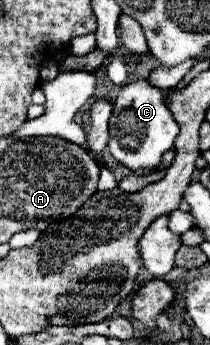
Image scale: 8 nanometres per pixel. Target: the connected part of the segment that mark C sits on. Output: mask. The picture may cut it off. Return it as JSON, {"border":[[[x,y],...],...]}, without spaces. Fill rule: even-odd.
{"border":[[[137,80],[121,86],[111,120],[109,120],[109,152],[113,158],[133,170],[135,174],[147,176],[161,164],[161,156],[173,148],[173,142],[179,134],[179,124],[175,122],[173,114],[169,112],[169,98],[171,90],[161,90],[151,86],[147,80]]]}

